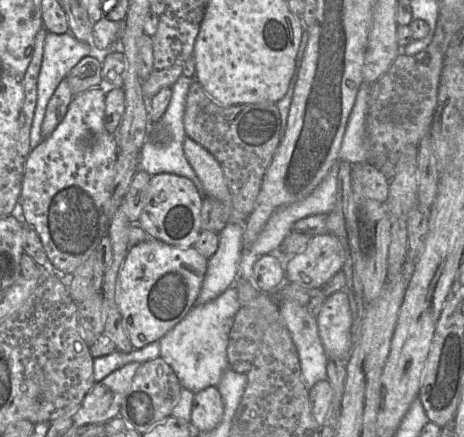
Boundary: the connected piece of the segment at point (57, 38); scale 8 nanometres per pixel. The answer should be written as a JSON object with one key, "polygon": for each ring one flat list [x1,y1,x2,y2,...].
{"polygon":[[70,32,47,33,44,53,37,81,37,103,30,131,30,147,42,141,42,123,46,107,59,83,67,78,72,68,85,56,94,52,91,43,76,39]]}

